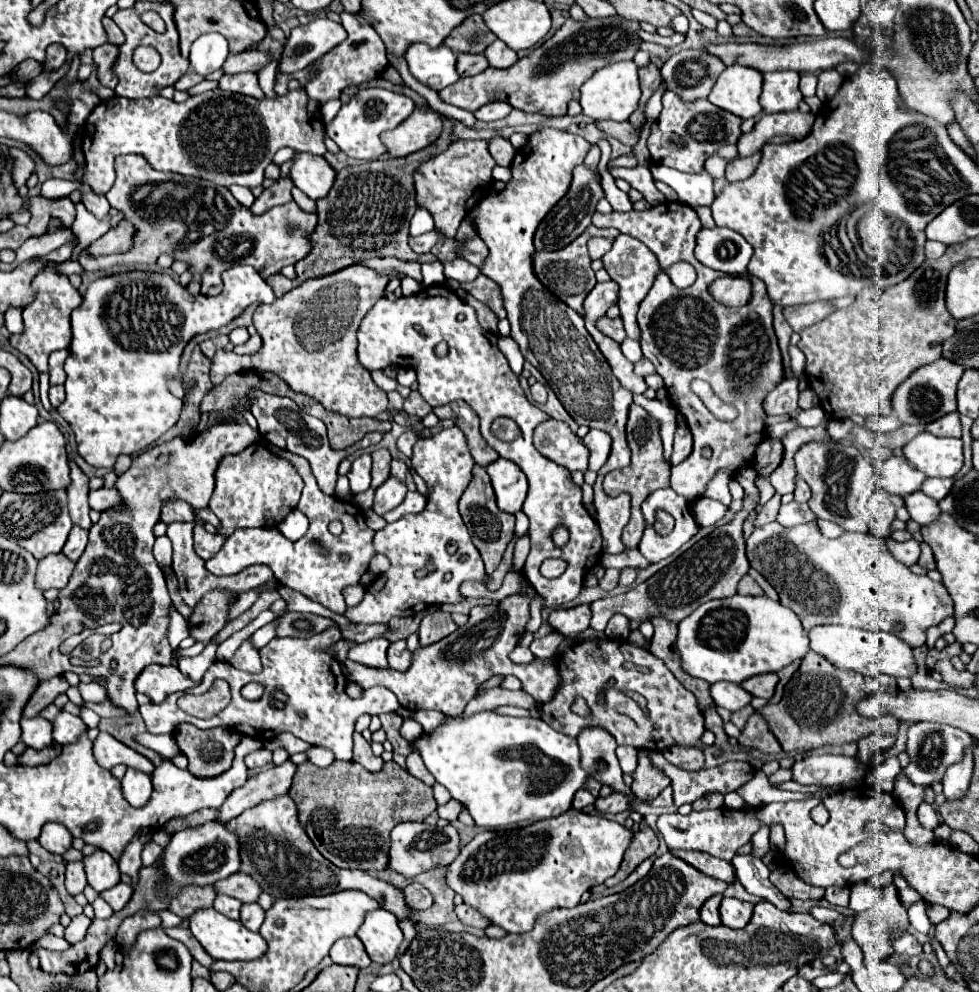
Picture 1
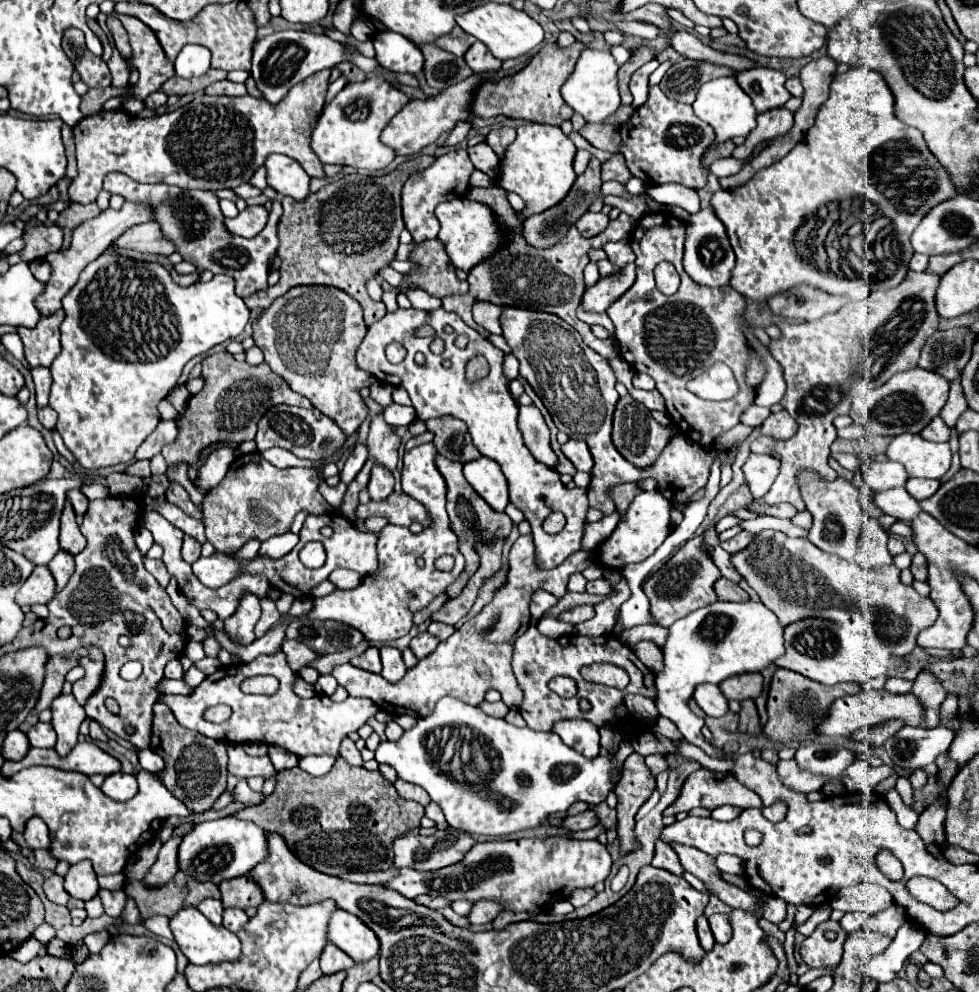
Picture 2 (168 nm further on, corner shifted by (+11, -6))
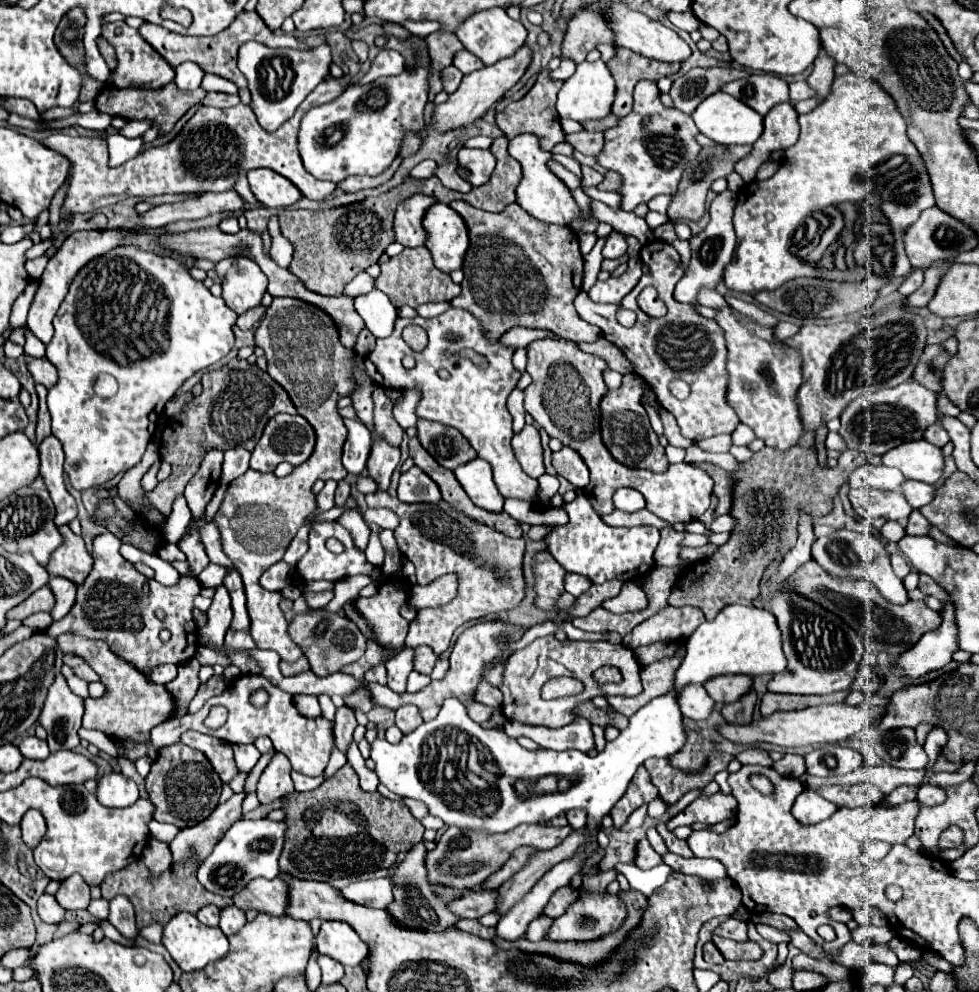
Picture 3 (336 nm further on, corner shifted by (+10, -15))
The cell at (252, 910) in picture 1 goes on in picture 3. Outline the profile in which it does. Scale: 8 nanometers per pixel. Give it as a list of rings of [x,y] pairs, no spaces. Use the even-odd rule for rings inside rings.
[[[234,904],[220,910],[220,930],[222,930],[226,936],[236,934],[244,924],[246,924],[244,912],[242,912],[240,908],[236,908]]]

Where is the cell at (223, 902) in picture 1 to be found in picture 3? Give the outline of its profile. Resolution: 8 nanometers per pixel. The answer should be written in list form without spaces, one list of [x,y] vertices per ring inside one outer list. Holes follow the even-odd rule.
[[[204,906],[202,910],[198,910],[196,918],[206,924],[206,926],[218,926],[218,918],[220,918],[220,908],[218,906]]]

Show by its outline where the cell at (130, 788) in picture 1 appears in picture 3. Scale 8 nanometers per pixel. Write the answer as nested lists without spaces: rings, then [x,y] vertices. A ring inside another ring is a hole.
[[[110,772],[98,780],[96,796],[104,806],[126,808],[138,800],[138,786],[134,780],[118,772]]]

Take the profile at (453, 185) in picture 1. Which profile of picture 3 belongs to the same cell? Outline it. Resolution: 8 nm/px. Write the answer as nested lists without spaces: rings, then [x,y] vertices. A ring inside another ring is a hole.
[[[414,194],[412,198],[398,204],[396,216],[394,216],[396,242],[400,242],[406,248],[424,246],[426,232],[422,228],[422,218],[426,214],[426,208],[430,208],[430,204],[436,204],[436,200],[424,194]]]

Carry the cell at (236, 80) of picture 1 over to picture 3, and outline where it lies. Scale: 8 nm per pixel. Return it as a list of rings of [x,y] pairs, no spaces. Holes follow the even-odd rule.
[[[208,92],[202,100],[204,106],[214,106],[214,108],[232,108],[240,104],[240,98],[234,94],[224,94],[224,92]]]

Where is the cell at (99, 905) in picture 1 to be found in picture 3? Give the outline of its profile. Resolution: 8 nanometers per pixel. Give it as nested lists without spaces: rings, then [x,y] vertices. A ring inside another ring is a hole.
[[[100,898],[100,900],[92,900],[88,906],[88,912],[96,918],[96,920],[106,920],[108,918],[108,900]]]

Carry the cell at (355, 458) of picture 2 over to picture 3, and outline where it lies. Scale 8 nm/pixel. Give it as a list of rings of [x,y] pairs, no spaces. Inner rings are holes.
[[[344,418],[344,424],[348,428],[348,438],[344,442],[344,454],[342,464],[350,474],[362,474],[366,468],[366,460],[370,456],[370,432],[368,428],[358,420]]]

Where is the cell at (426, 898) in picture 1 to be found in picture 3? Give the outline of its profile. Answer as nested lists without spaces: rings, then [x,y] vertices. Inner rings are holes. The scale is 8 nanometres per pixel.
[[[470,890],[466,896],[460,896],[450,904],[450,910],[462,918],[482,918],[488,912],[496,910],[498,894],[492,890]]]

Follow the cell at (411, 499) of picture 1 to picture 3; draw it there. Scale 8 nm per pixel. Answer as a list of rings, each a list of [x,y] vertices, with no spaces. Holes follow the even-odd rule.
[[[378,490],[374,494],[366,494],[366,504],[370,508],[390,508],[398,514],[400,524],[394,530],[394,536],[400,552],[404,552],[404,556],[416,566],[416,578],[420,586],[426,586],[444,574],[458,576],[458,594],[450,604],[418,610],[416,618],[410,622],[406,646],[416,648],[420,644],[426,644],[434,650],[436,656],[442,656],[448,650],[456,628],[466,622],[480,620],[488,614],[512,610],[524,600],[524,538],[510,538],[486,524],[480,524],[470,516],[458,512],[444,500],[440,500],[438,504],[406,504],[398,498],[392,498],[388,492]]]

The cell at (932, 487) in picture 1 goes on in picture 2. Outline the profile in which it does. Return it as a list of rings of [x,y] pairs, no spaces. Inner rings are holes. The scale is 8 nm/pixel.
[[[911,477],[905,485],[905,489],[911,493],[911,497],[915,497],[917,501],[923,501],[923,499],[929,499],[937,489],[939,489],[939,481],[935,479],[917,479],[917,477]]]

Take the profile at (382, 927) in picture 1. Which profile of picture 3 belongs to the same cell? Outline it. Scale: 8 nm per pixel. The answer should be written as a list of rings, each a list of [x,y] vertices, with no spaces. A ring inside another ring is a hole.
[[[322,922],[316,942],[320,954],[326,954],[340,964],[360,966],[360,962],[368,956],[366,942],[354,932],[354,928],[350,928],[350,924],[344,922]]]

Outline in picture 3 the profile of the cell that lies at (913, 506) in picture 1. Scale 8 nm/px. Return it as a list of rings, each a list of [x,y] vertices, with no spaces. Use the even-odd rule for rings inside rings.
[[[878,488],[850,490],[850,502],[856,514],[866,520],[874,520],[874,518],[908,520],[912,512],[902,492],[888,492],[888,490],[878,490]]]

